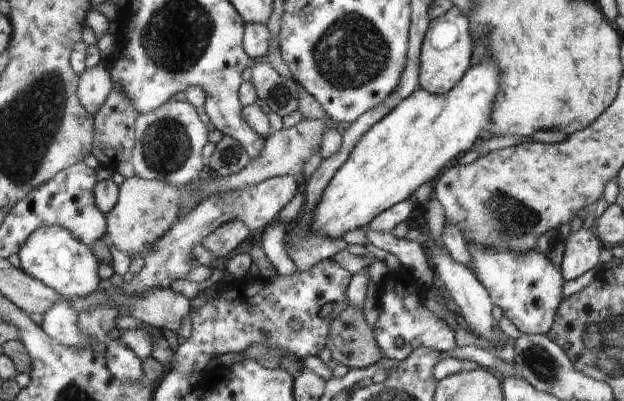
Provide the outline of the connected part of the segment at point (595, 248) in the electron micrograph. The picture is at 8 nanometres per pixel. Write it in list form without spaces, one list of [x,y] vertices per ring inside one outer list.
[[[588,223],[578,231],[571,232],[561,265],[564,281],[574,281],[580,275],[600,263],[600,240],[589,228]]]

